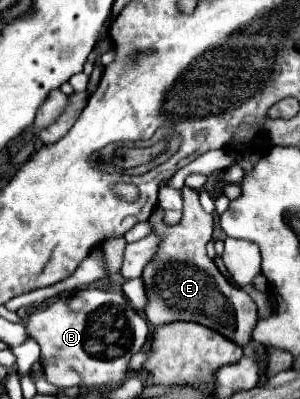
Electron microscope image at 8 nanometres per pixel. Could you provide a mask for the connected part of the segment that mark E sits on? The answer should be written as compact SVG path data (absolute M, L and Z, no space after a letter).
M184 186L184 216L176 226L166 226L162 222L164 212L156 208L150 216L150 224L154 232L160 234L164 240L154 256L154 260L144 268L144 284L148 292L148 306L146 318L150 324L160 326L174 320L190 320L204 324L228 340L234 340L238 346L248 346L252 340L252 332L258 324L258 310L252 298L240 290L238 286L230 284L216 264L206 254L206 244L212 238L214 230L214 216L204 212L198 200L198 192Z

